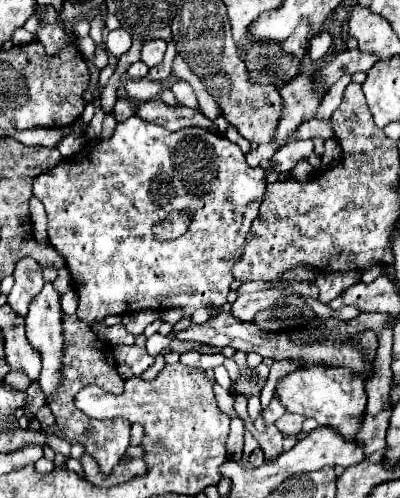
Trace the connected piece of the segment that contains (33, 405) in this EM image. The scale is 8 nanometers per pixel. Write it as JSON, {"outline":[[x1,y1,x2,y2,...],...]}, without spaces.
{"outline":[[34,380,30,386,28,386,28,390,26,390,26,394,28,394,28,402,26,402,26,410,30,410,32,414,36,414,44,404,46,404,46,394,40,390,40,384,38,384,38,380]]}

